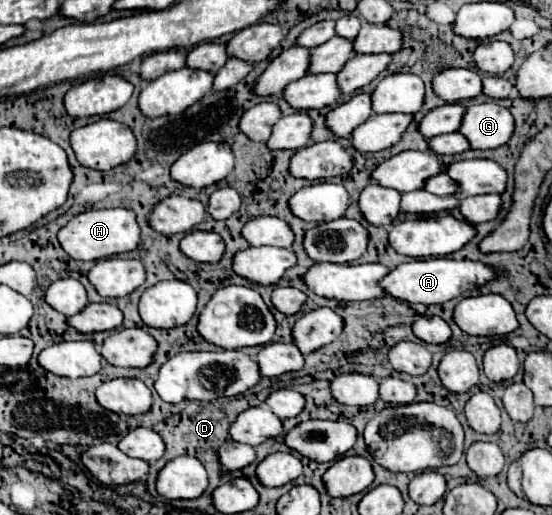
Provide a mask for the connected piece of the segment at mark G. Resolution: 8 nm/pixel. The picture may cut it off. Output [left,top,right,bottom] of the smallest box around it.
[460,103,514,149]

